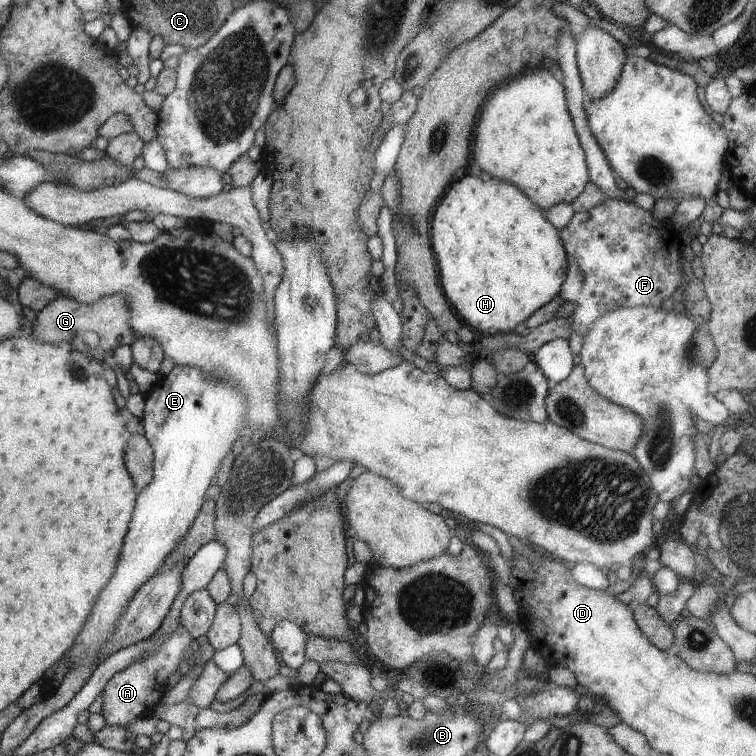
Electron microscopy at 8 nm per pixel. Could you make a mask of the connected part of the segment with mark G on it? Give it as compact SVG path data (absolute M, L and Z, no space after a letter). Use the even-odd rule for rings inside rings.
M122 294L106 296L100 302L94 304L80 304L74 298L55 298L54 302L48 303L42 311L38 313L34 322L32 336L41 343L72 343L85 355L88 354L98 360L110 360L111 352L122 345L131 345L137 336L130 330L129 312L126 308L126 300ZM86 332L96 332L99 336L99 345L95 348L88 347L82 341L82 336Z

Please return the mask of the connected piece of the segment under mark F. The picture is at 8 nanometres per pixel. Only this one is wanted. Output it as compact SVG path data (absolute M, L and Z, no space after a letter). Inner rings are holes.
M606 198L590 210L574 213L570 222L560 229L563 244L566 246L569 266L566 282L559 292L564 302L576 302L572 333L584 336L587 330L604 313L617 308L647 306L660 307L660 303L678 288L682 280L682 256L680 233L668 220L656 220L654 213L635 206L628 200Z

